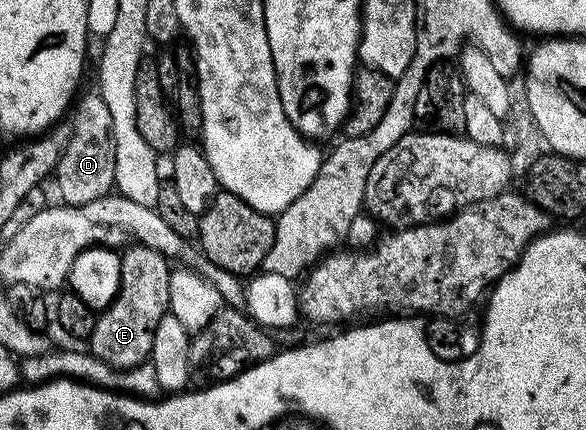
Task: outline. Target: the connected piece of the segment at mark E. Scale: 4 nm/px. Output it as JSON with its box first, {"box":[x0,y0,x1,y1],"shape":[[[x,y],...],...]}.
{"box":[86,243,170,369],"shape":[[[132,243],[120,253],[120,289],[116,297],[104,309],[99,310],[94,331],[86,339],[87,348],[98,359],[110,363],[110,367],[135,369],[152,356],[152,337],[165,313],[169,312],[170,299],[170,261],[158,251],[139,243]]]}

